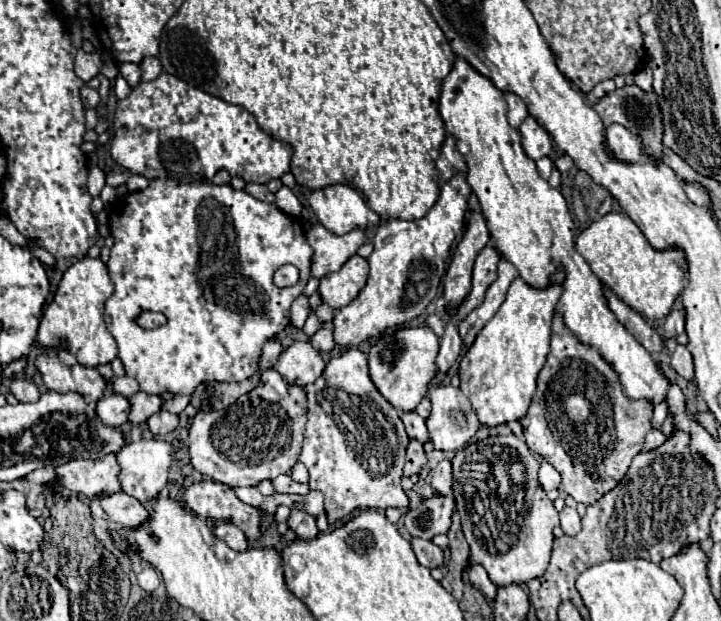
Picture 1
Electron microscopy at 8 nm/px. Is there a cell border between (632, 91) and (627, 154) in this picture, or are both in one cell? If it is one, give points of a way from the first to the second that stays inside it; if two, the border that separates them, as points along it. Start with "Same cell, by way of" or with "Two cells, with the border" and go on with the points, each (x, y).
Two cells, with the border (605, 128), (613, 124), (620, 124), (629, 129), (630, 133), (633, 133), (638, 138), (638, 141), (641, 141), (645, 157)

